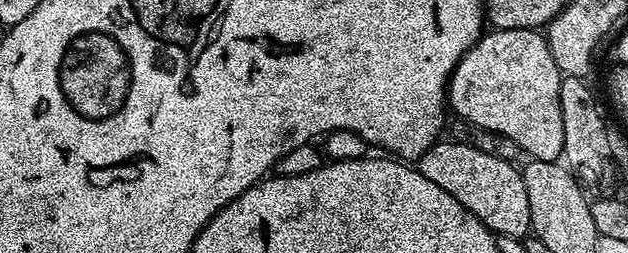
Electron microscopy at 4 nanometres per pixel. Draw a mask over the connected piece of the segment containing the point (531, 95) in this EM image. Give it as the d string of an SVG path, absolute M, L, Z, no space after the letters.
M498 28L489 30L477 41L477 45L469 51L455 66L453 77L449 79L447 104L457 111L462 120L470 120L475 126L483 126L487 130L495 130L511 142L520 146L526 157L534 160L562 159L563 146L563 114L559 106L559 86L563 74L551 58L549 41L540 31L532 28Z

